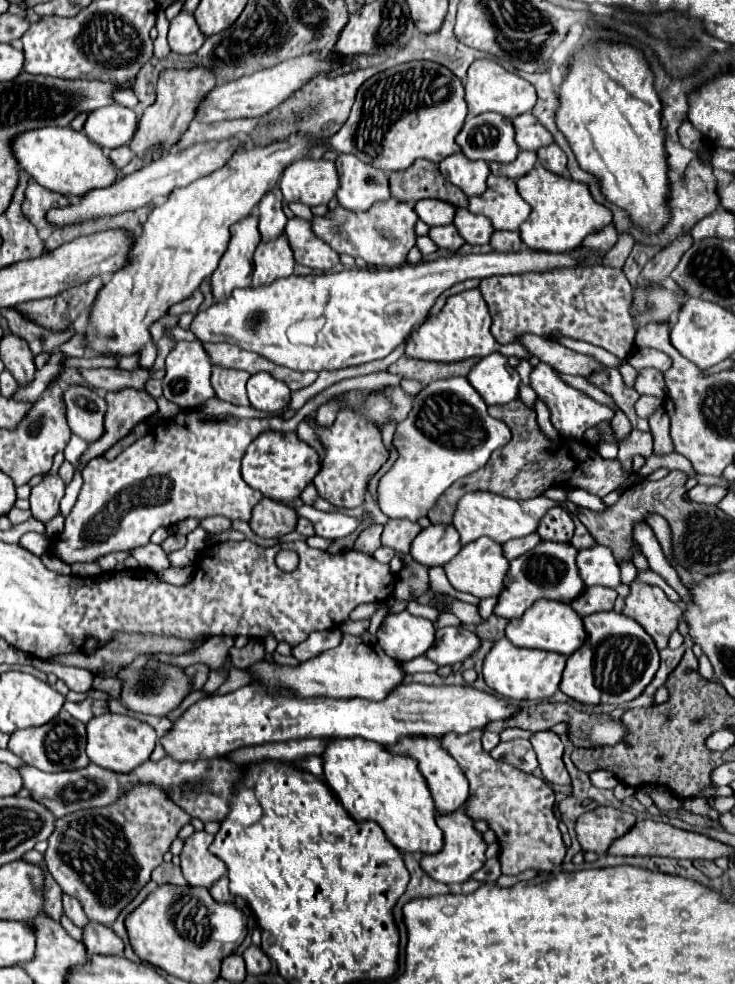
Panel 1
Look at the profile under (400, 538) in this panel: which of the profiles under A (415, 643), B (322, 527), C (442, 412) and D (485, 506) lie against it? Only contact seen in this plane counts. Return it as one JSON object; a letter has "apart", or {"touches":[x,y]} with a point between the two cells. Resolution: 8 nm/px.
{"A":"apart","B":"apart","C":{"touches":[404,518]},"D":"apart"}

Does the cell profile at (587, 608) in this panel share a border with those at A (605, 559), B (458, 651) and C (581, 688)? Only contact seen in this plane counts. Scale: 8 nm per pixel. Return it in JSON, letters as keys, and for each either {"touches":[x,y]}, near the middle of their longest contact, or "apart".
{"A":{"touches":[601,585]},"B":"apart","C":{"touches":[597,611]}}

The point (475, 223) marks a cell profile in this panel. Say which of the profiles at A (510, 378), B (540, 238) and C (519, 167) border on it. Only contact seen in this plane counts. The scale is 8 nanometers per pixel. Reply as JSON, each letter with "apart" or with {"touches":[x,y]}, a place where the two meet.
{"A":"apart","B":"apart","C":"apart"}

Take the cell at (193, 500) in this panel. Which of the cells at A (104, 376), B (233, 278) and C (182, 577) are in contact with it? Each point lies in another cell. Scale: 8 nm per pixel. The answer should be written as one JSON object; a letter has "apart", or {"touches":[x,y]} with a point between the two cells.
{"A":"apart","B":"apart","C":"apart"}

